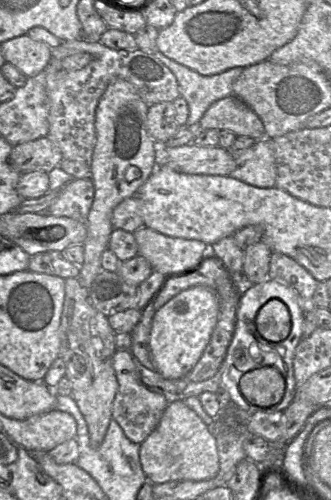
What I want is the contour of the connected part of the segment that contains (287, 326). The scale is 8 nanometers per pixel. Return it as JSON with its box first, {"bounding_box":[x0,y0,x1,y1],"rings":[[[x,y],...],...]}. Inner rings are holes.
{"bounding_box":[255,299,291,343],"rings":[[[271,299],[259,309],[255,324],[265,340],[279,343],[284,341],[291,331],[291,316],[281,300]]]}

